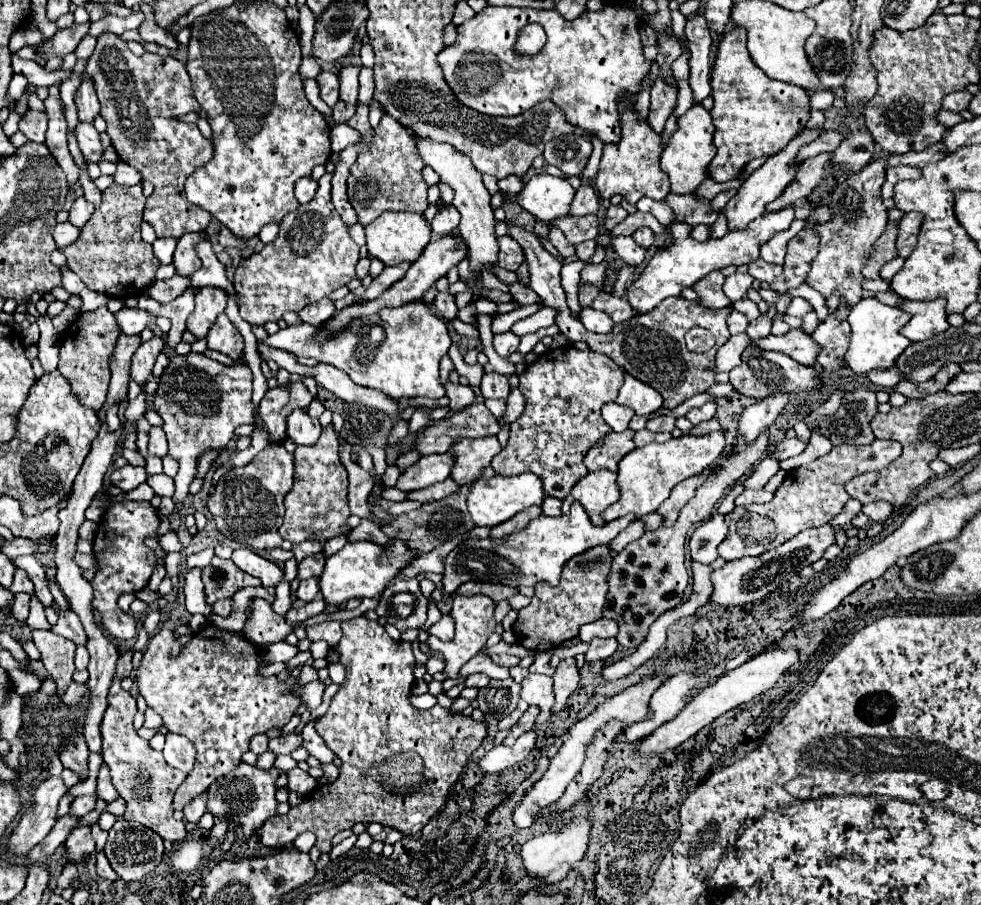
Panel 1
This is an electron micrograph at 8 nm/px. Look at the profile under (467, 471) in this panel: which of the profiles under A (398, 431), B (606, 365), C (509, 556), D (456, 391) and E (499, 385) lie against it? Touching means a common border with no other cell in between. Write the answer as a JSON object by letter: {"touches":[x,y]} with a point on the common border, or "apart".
{"A":"apart","B":{"touches":[495,455]},"C":"apart","D":"apart","E":"apart"}

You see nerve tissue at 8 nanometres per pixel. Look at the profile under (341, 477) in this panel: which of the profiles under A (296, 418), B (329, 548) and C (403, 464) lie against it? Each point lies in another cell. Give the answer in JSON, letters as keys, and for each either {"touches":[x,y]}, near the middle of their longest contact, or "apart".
{"A":{"touches":[312,443]},"B":{"touches":[334,537]},"C":"apart"}

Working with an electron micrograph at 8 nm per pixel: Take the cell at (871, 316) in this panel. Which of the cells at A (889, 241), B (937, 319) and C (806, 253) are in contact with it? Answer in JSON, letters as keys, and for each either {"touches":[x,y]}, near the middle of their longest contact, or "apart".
{"A":"apart","B":{"touches":[905,324]},"C":"apart"}

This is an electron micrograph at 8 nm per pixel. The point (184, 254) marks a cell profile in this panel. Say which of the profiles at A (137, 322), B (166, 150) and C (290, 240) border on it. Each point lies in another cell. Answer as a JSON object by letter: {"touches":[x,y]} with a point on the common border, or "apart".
{"A":"apart","B":{"touches":[190,233]},"C":"apart"}

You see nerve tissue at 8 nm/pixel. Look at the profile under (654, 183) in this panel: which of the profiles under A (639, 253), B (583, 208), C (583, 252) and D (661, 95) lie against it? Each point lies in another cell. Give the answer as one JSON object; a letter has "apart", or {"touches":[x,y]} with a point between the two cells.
{"A":"apart","B":{"touches":[596,191]},"C":"apart","D":{"touches":[651,127]}}

